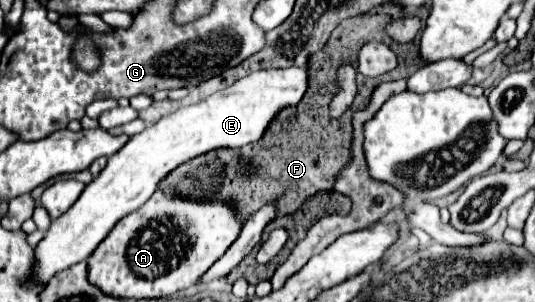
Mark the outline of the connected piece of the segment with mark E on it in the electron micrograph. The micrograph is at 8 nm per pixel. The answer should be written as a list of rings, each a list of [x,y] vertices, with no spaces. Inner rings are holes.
[[[306,67],[260,69],[208,99],[182,107],[162,117],[156,125],[134,135],[118,153],[108,159],[104,171],[82,191],[82,197],[58,219],[52,221],[46,237],[36,245],[36,281],[48,283],[58,271],[84,261],[128,213],[142,207],[158,189],[160,181],[178,165],[214,149],[236,149],[258,141],[278,111],[298,105],[308,89]]]

